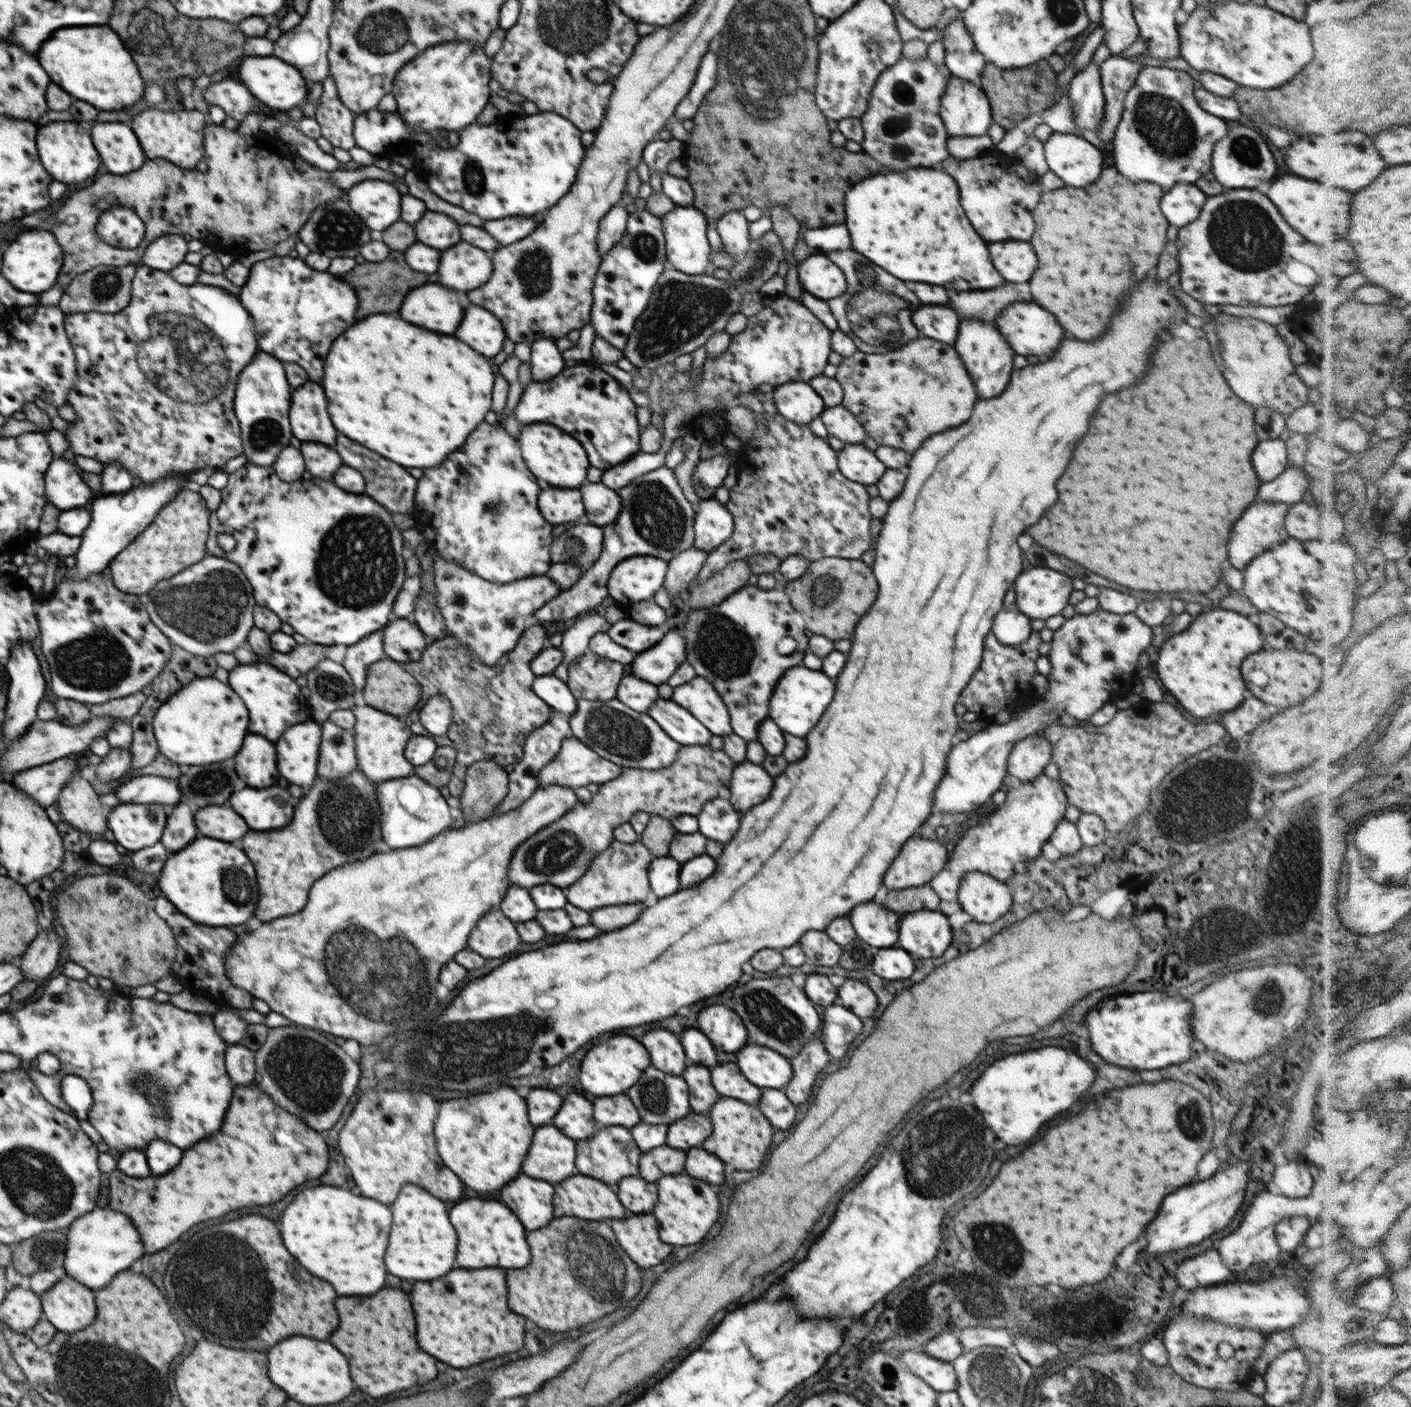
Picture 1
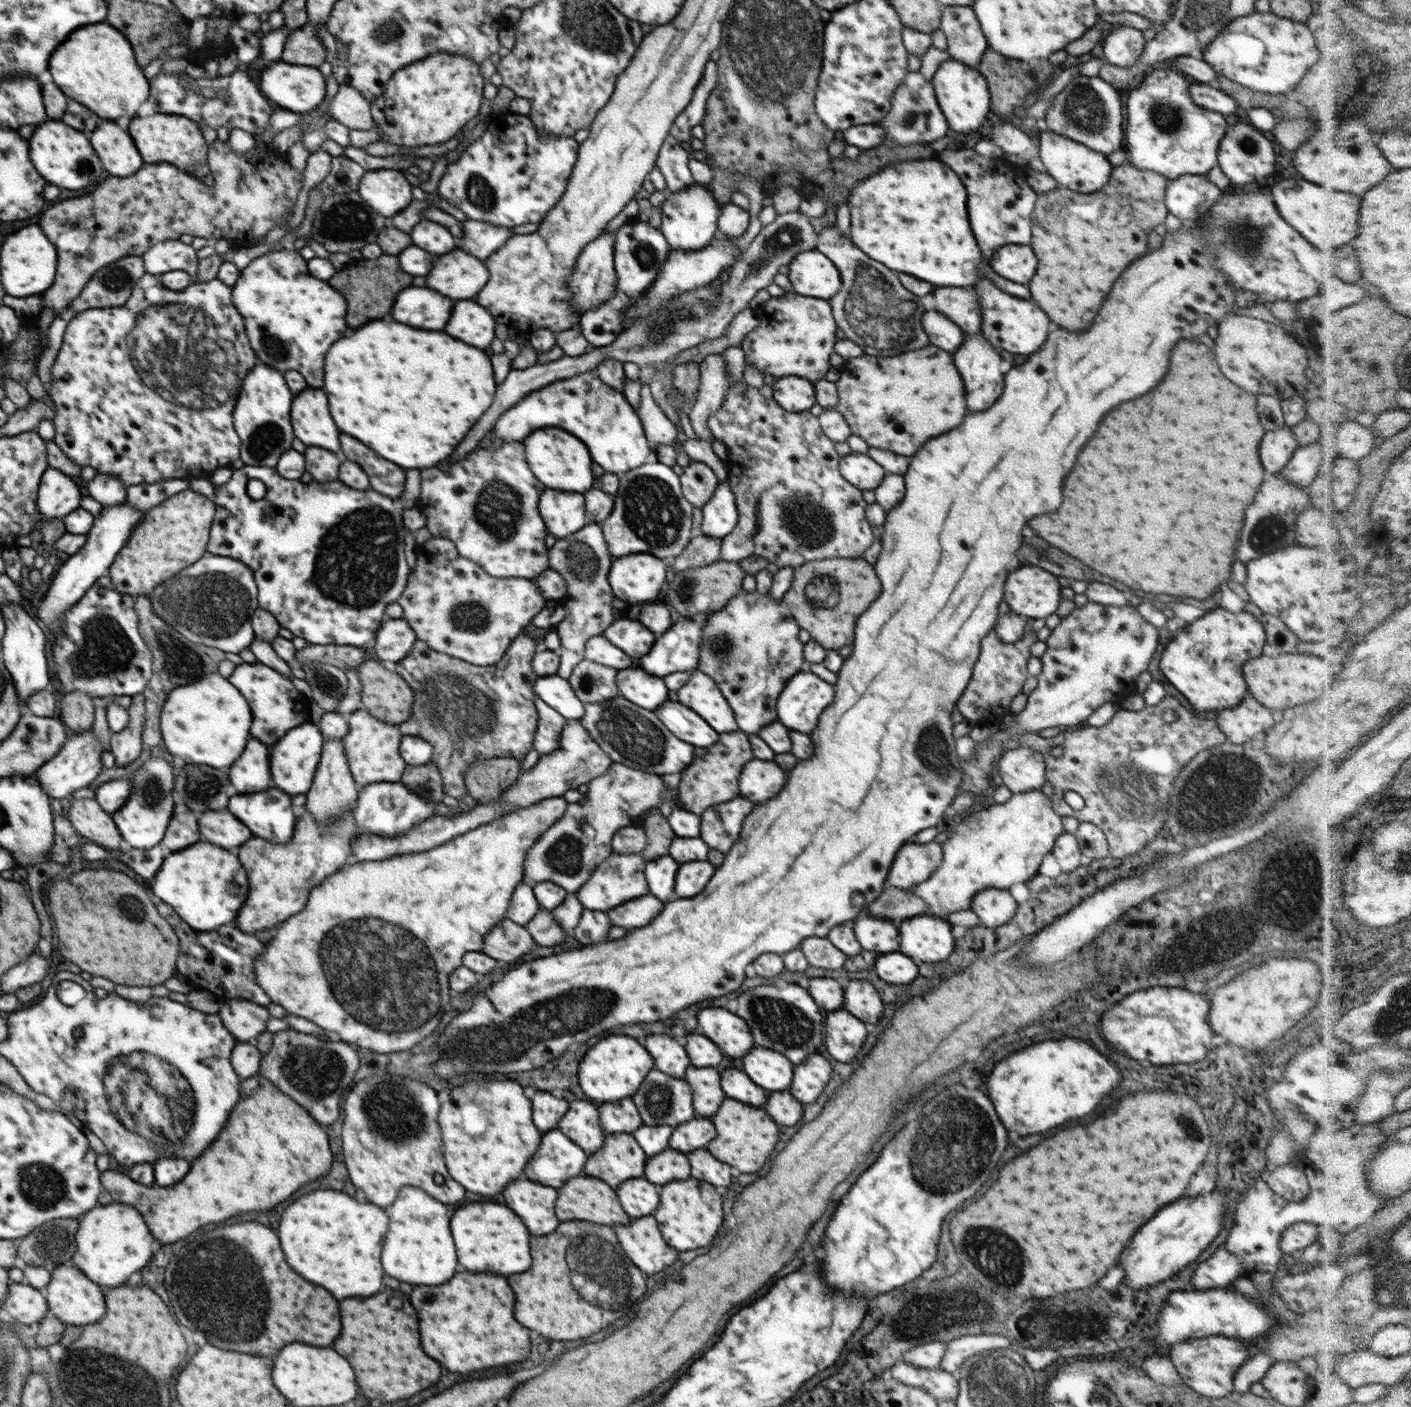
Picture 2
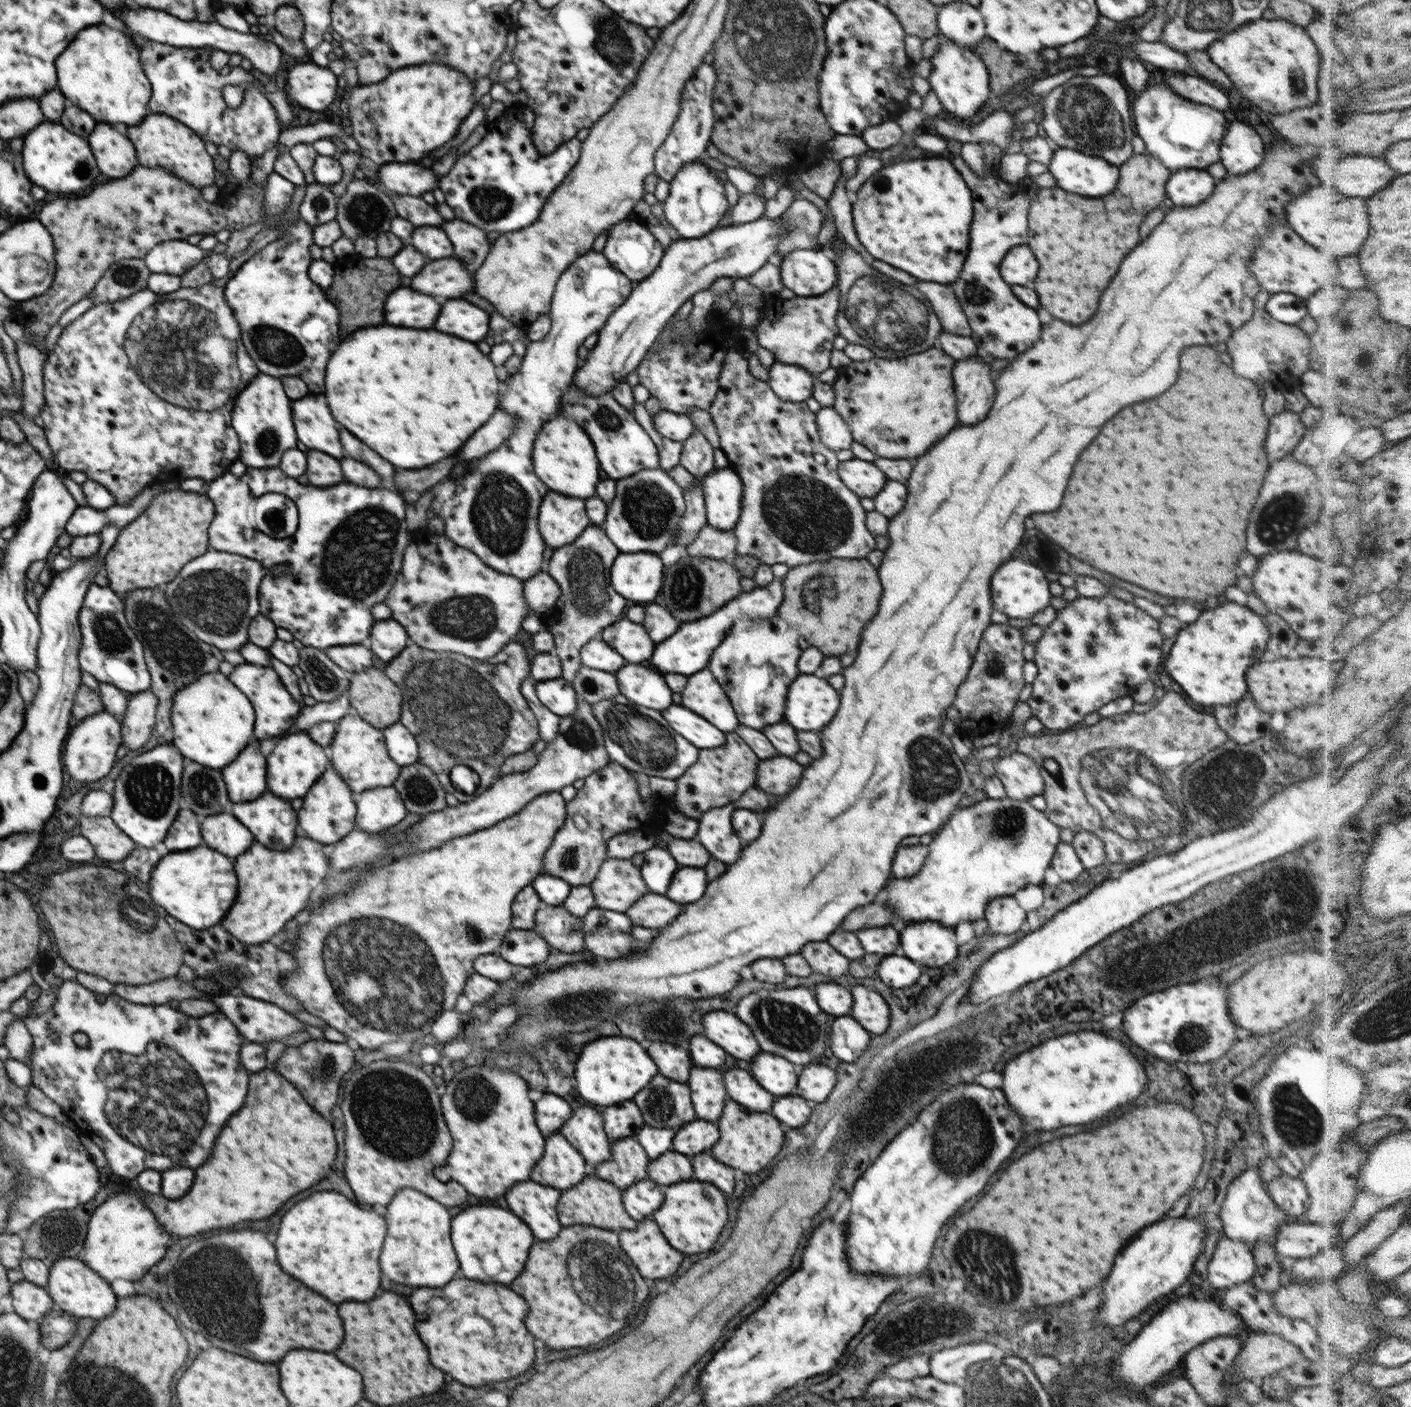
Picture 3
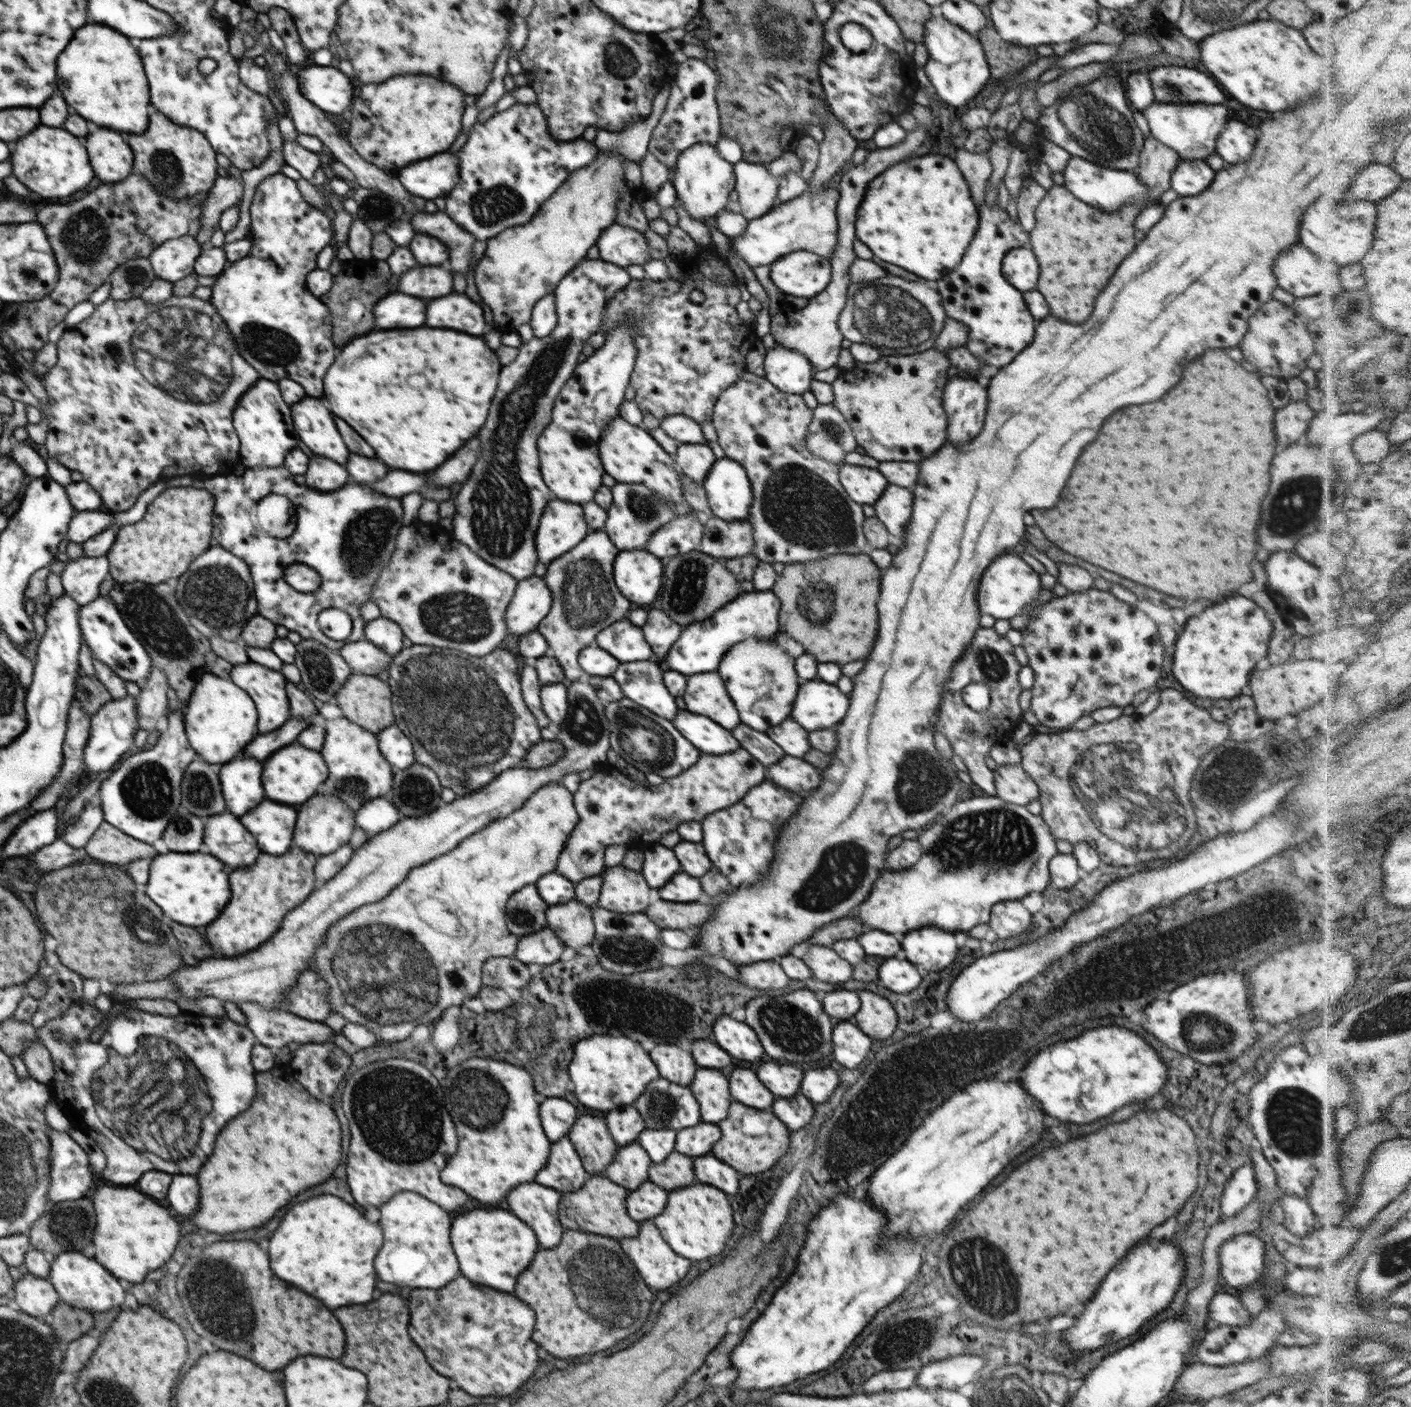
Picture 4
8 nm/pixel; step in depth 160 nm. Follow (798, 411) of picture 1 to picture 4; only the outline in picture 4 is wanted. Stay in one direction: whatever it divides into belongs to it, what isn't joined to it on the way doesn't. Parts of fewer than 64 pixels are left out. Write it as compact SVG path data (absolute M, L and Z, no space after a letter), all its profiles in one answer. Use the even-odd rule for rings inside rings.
M775 343L765 349L765 377L780 392L800 394L810 391L813 381L812 363L798 349L790 350Z

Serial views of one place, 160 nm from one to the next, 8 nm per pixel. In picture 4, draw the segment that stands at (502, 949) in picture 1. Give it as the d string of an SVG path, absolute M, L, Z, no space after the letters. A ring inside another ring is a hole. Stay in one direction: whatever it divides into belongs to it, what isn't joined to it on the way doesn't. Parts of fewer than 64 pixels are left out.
M546 926L538 933L520 937L514 956L526 964L554 964L567 951L566 943Z

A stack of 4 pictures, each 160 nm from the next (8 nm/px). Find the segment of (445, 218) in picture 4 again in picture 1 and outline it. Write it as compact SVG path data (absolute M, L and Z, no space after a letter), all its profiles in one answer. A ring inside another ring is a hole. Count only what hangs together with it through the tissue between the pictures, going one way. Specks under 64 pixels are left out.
M532 216L506 217L484 221L484 224L482 224L482 228L490 236L494 236L500 246L508 246L512 242L526 238L526 235L530 235L537 226Z

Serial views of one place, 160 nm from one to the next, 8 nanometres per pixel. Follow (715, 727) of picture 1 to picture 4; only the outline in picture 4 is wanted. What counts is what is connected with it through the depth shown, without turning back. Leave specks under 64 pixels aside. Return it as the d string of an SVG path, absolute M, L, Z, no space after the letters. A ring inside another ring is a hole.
M717 672L690 675L686 694L682 698L686 700L686 708L690 712L708 716L728 730L736 728L741 723L737 708L730 700L724 682Z

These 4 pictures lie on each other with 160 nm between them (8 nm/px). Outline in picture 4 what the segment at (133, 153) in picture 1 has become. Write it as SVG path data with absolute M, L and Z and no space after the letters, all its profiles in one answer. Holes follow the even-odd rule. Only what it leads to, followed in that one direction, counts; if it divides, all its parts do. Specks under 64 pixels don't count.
M98 128L88 134L86 148L90 164L102 182L120 182L132 173L134 154L118 132Z

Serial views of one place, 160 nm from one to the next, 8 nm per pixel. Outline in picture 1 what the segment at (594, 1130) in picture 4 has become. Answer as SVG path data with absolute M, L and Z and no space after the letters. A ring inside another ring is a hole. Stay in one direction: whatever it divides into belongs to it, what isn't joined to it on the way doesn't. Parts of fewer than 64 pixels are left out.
M570 1094L554 1116L554 1126L574 1140L586 1140L596 1130L592 1108L594 1106L584 1096Z

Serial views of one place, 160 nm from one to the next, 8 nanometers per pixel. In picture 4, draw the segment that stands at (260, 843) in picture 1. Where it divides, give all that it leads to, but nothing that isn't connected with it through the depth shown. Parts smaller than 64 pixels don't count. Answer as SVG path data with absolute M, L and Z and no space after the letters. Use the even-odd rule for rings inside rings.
M292 846L280 856L260 854L250 870L234 870L230 874L230 902L222 914L204 928L206 941L214 952L221 954L219 958L245 954L270 940L278 932L284 916L305 902L316 889L316 861L316 854Z

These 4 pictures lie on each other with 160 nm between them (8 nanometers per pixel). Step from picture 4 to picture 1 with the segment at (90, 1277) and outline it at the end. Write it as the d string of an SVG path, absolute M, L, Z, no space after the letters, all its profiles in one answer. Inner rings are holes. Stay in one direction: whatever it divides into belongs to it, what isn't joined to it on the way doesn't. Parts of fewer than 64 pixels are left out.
M67 1274L60 1277L50 1290L42 1293L42 1302L45 1306L46 1320L50 1321L58 1331L73 1333L85 1329L96 1318L94 1292Z

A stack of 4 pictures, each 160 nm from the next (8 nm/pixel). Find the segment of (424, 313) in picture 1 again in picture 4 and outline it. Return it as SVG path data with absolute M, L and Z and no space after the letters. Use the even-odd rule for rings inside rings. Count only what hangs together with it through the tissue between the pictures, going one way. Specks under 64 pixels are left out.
M392 294L374 306L374 318L378 328L424 326L426 320L424 312L426 312L426 300L408 294Z

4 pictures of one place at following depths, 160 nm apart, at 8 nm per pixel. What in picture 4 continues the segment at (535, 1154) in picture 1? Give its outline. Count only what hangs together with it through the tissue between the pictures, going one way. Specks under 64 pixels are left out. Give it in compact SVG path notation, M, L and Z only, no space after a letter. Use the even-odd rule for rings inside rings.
M562 1138L552 1144L548 1164L538 1172L536 1182L542 1186L550 1186L558 1192L574 1192L580 1188L580 1184L586 1182L586 1178L588 1174L582 1168L582 1162L574 1152L572 1142L568 1138Z

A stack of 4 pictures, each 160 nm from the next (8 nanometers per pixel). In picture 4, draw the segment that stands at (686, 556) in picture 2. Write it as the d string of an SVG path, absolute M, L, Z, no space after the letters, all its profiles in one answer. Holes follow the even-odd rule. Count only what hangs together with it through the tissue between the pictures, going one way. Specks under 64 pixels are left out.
M716 516L706 522L701 540L702 552L721 561L750 554L754 543L754 530L748 519L726 522Z

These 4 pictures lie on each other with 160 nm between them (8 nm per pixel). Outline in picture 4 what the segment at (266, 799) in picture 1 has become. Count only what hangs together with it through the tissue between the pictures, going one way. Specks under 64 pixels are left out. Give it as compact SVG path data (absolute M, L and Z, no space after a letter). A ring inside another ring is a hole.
M262 802L240 822L258 840L258 848L274 856L284 854L293 846L296 810L276 802Z

